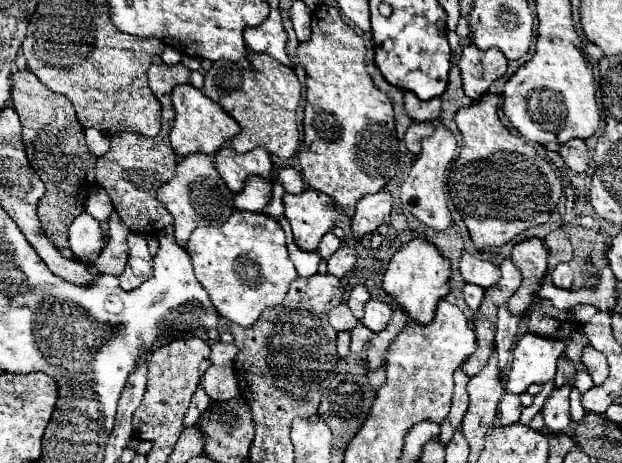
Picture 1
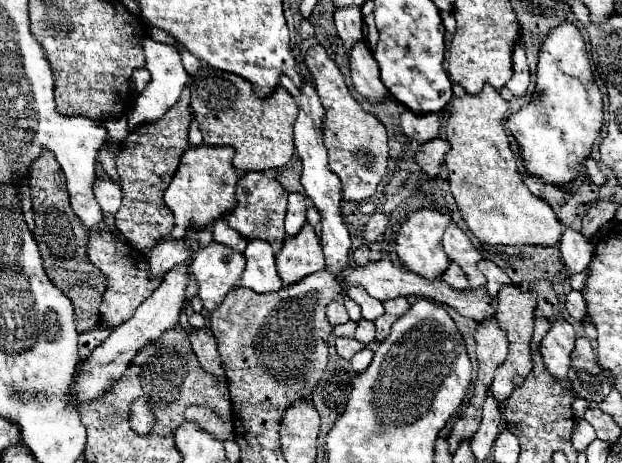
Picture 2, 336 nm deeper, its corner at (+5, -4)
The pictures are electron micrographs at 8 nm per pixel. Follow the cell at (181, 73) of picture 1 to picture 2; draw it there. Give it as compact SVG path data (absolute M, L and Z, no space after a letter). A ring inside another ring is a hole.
M185 87L179 103L159 119L159 123L145 123L129 131L127 139L121 143L117 157L117 171L123 189L121 209L115 213L115 225L125 235L125 239L139 251L153 249L159 239L165 239L173 231L173 215L163 201L163 191L169 187L183 151L189 147L187 131L191 123L189 109L189 89Z

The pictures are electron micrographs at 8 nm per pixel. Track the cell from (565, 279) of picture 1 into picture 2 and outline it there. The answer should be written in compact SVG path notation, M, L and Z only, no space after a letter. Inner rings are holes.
M579 291L567 293L567 297L565 297L565 309L569 311L569 315L575 321L583 321L585 315L587 315L587 305L585 305L583 295L579 295Z

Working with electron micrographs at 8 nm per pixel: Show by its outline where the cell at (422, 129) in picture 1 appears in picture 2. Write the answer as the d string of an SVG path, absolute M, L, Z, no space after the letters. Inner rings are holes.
M433 139L425 145L421 145L421 151L417 153L415 161L417 165L427 173L427 177L431 179L439 179L441 177L441 165L443 165L443 157L449 151L449 143L443 139Z

